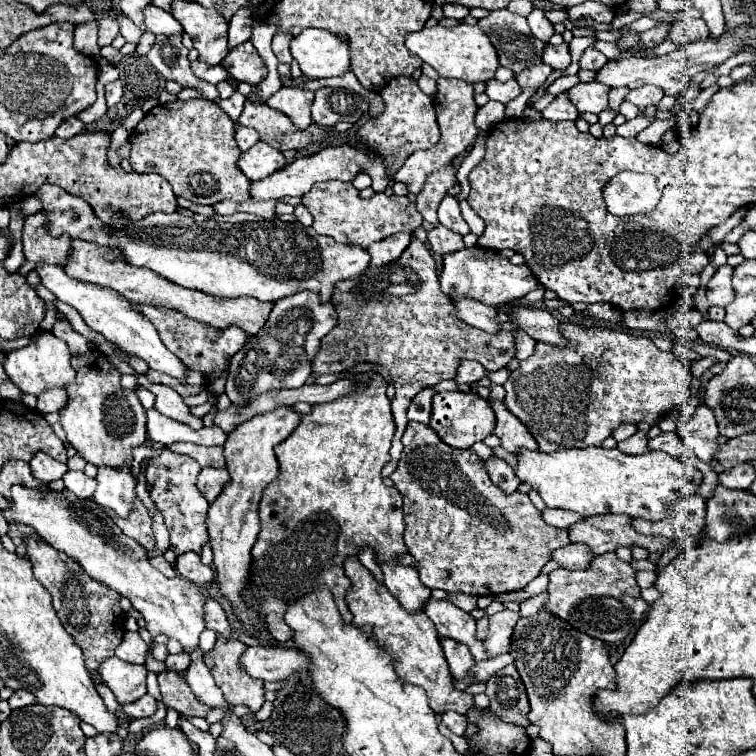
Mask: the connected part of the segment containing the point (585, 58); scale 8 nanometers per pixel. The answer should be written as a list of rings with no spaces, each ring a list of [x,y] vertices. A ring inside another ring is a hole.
[[[588,48],[580,56],[580,70],[596,70],[598,72],[606,62],[608,62],[608,58],[602,52],[598,52],[596,48]]]

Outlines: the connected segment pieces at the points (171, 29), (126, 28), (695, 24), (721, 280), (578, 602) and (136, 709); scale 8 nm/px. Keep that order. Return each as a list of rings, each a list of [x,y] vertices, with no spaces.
[[[148,4],[148,8],[144,8],[144,22],[146,22],[146,30],[152,34],[178,34],[184,32],[182,26],[178,24],[178,20],[174,20],[172,14],[164,12],[162,8],[156,8],[154,4]]]
[[[118,16],[118,24],[120,24],[120,34],[128,40],[128,42],[134,42],[134,44],[138,44],[138,40],[140,40],[140,36],[142,36],[142,32],[138,30],[138,26],[134,26],[134,22],[128,18],[128,16]]]
[[[678,18],[672,24],[672,30],[668,32],[668,40],[684,46],[684,44],[692,44],[696,40],[702,40],[704,36],[708,36],[708,28],[704,24],[704,20],[682,20]]]
[[[722,266],[716,270],[716,274],[708,282],[706,298],[714,306],[728,306],[734,300],[734,288],[732,288],[732,272],[734,268]]]
[[[614,552],[596,556],[586,570],[552,570],[548,576],[548,600],[542,608],[592,638],[604,642],[620,642],[628,636],[634,624],[640,622],[648,608],[640,596],[634,574],[634,568],[628,562],[618,560]]]
[[[146,694],[132,704],[124,704],[122,708],[124,708],[126,716],[130,716],[130,718],[146,718],[156,712],[156,700],[150,694]]]

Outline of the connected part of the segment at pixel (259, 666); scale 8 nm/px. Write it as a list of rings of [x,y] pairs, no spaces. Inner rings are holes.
[[[248,646],[240,656],[240,668],[254,680],[274,682],[284,680],[296,670],[306,670],[308,658],[298,650],[272,648],[272,646]]]

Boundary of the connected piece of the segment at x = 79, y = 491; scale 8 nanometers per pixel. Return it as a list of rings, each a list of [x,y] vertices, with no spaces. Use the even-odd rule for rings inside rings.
[[[68,470],[64,474],[64,484],[70,492],[74,492],[80,498],[92,498],[94,490],[96,490],[96,480],[88,478],[84,472],[76,472],[76,470]]]

